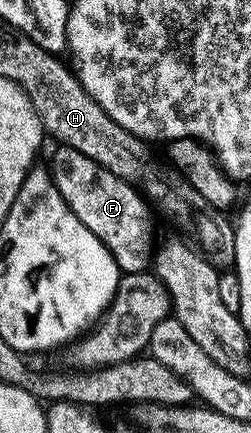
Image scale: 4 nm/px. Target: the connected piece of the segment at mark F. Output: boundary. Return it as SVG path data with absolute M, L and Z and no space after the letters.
M58 145L53 154L51 173L54 184L59 188L63 200L99 236L99 240L117 262L118 271L140 275L141 270L150 269L155 258L153 252L153 214L144 202L136 186L119 180L107 168L95 164L87 156L75 152L69 146Z

